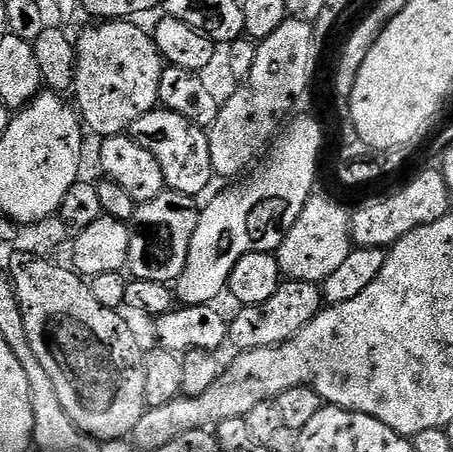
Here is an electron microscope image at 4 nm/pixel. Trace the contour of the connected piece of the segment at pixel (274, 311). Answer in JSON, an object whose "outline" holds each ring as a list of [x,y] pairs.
{"outline":[[[290,279],[278,287],[272,297],[268,297],[263,303],[248,303],[241,308],[238,316],[233,316],[230,323],[231,340],[235,339],[239,348],[259,347],[260,345],[272,345],[300,333],[308,321],[312,321],[323,310],[321,286],[317,283],[309,283],[304,279]]]}

